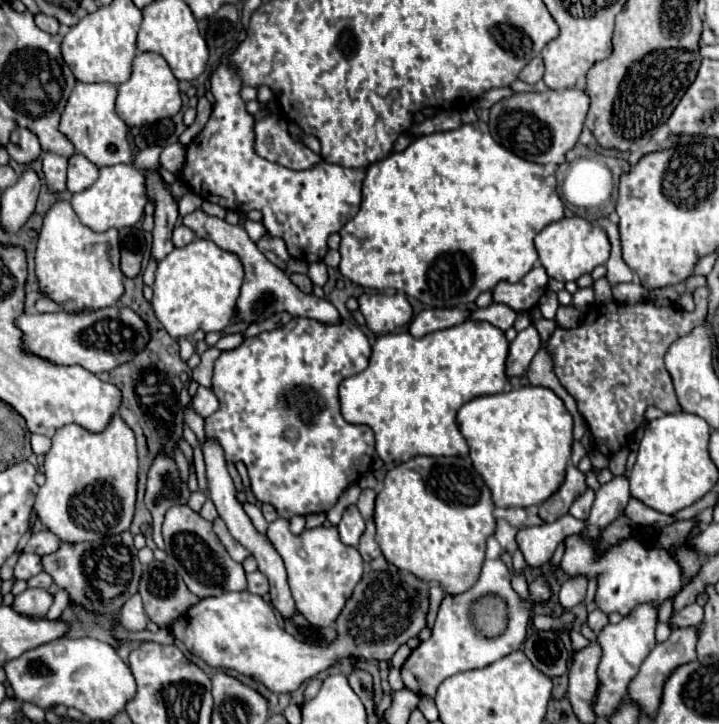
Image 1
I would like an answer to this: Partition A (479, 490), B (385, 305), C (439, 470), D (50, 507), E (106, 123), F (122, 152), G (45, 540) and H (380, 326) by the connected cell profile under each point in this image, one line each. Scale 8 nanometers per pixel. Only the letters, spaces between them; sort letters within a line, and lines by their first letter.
A C
B H
D
E F
G

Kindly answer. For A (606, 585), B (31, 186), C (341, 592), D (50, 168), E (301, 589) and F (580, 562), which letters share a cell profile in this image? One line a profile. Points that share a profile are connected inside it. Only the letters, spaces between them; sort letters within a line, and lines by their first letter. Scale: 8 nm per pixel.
A F
B
C E
D

